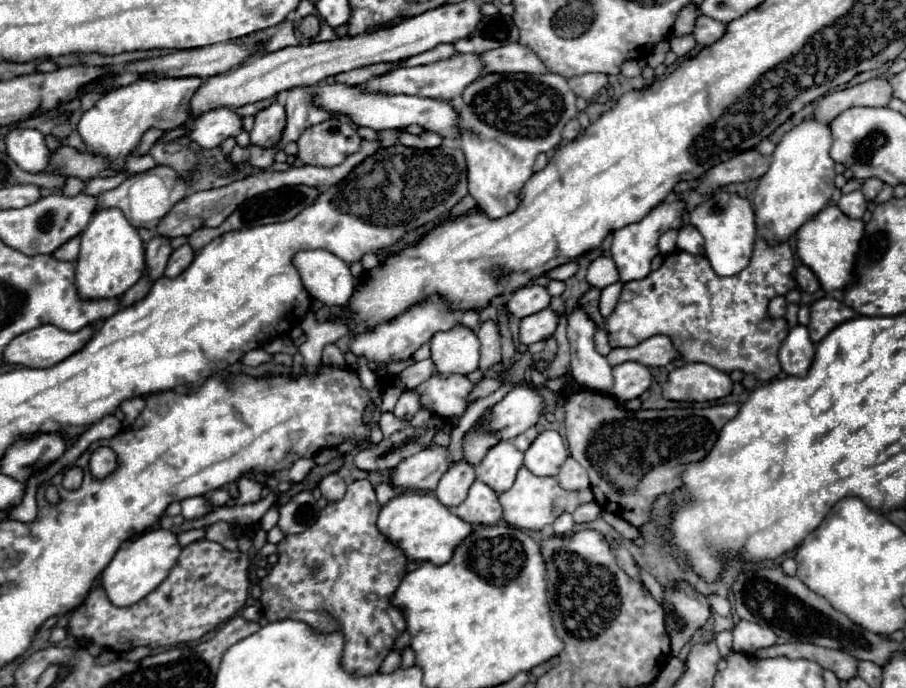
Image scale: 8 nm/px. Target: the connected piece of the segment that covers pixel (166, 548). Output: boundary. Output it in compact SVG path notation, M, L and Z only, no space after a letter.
M148 530L140 534L138 538L132 538L122 544L122 548L114 554L112 562L102 572L102 586L116 606L130 606L142 600L146 594L150 594L154 588L158 588L178 562L178 556L182 552L182 546L178 544L178 536L172 530Z

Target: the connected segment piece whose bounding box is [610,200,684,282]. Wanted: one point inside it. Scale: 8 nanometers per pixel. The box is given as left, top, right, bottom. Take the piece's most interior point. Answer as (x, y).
(633, 247)

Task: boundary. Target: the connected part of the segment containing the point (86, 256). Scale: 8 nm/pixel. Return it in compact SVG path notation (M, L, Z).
M118 208L98 210L86 230L82 232L80 258L76 262L76 288L84 300L122 296L130 286L138 282L146 268L144 244L138 230L126 220Z

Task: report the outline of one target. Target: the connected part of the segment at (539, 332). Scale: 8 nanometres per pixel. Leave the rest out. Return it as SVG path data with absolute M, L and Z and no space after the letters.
M544 308L532 316L522 318L520 322L520 342L530 346L538 340L550 338L556 332L558 314L552 308Z

